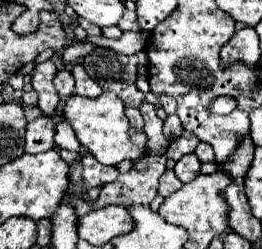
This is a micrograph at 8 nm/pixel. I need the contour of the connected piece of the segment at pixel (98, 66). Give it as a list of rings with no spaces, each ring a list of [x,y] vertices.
[[[96,50],[84,56],[82,66],[102,86],[102,90],[116,92],[126,106],[142,106],[144,94],[136,88],[136,74],[140,64],[146,64],[146,50],[124,56],[114,50]]]

